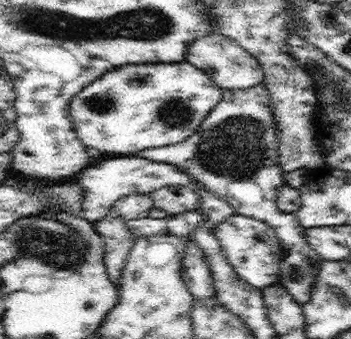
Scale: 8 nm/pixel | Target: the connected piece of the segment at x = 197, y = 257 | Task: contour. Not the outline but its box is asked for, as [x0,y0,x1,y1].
[185,237,217,299]

